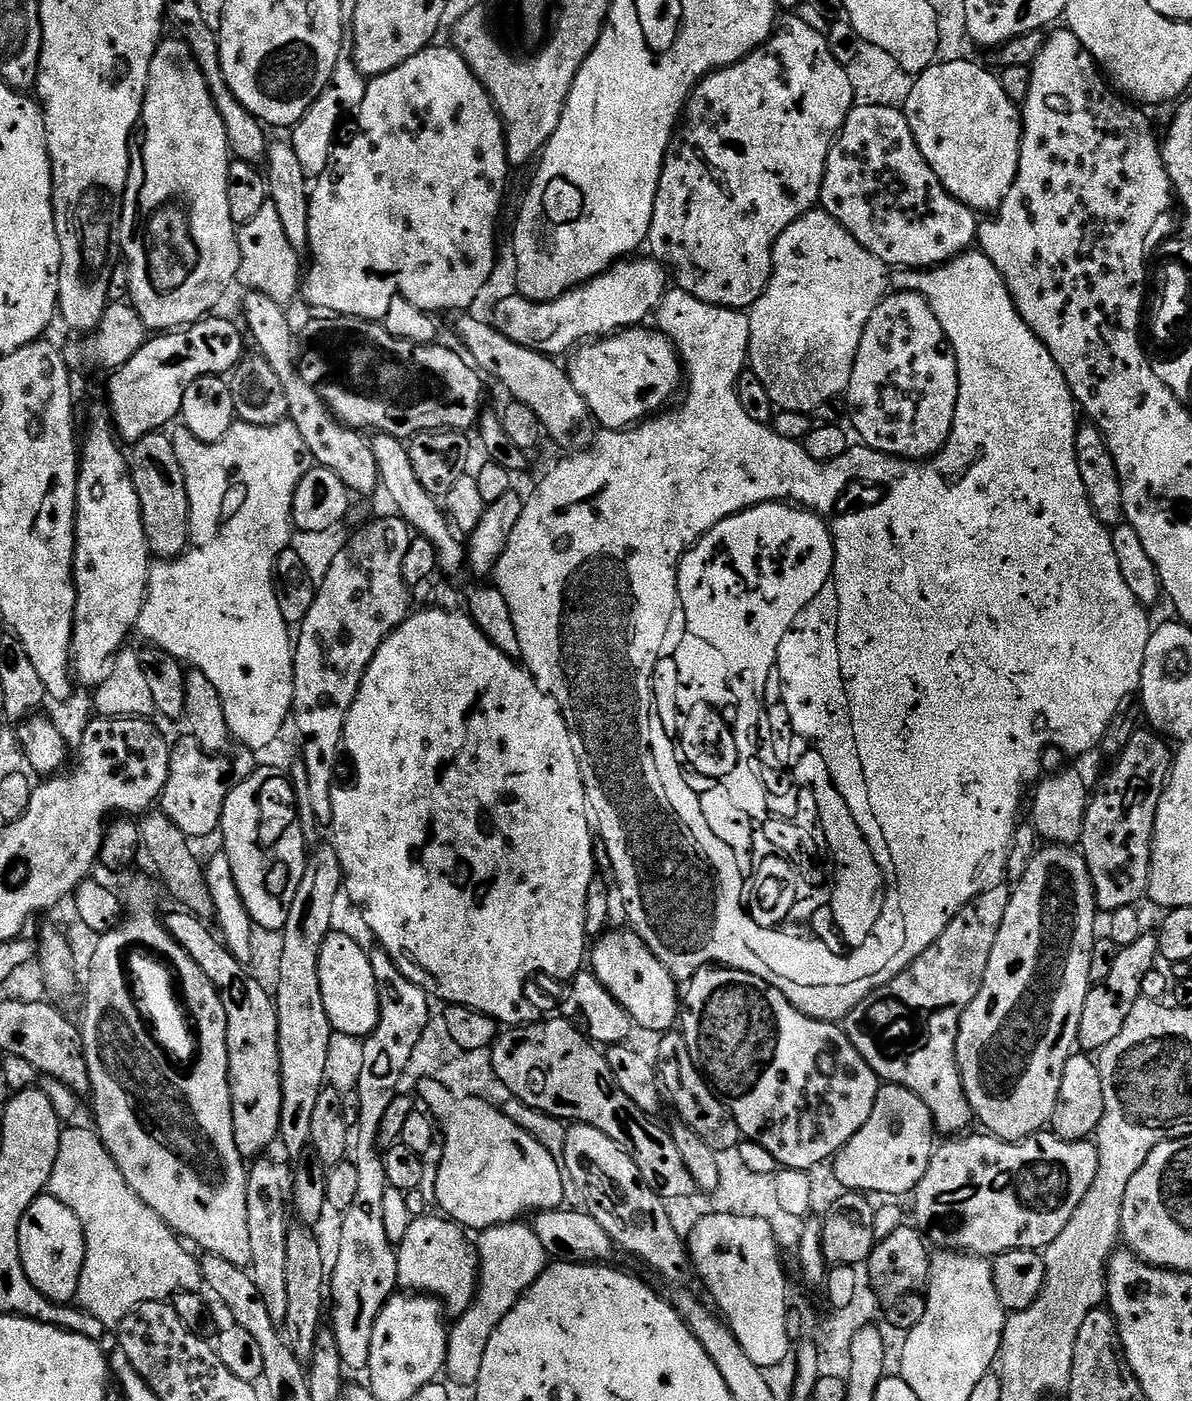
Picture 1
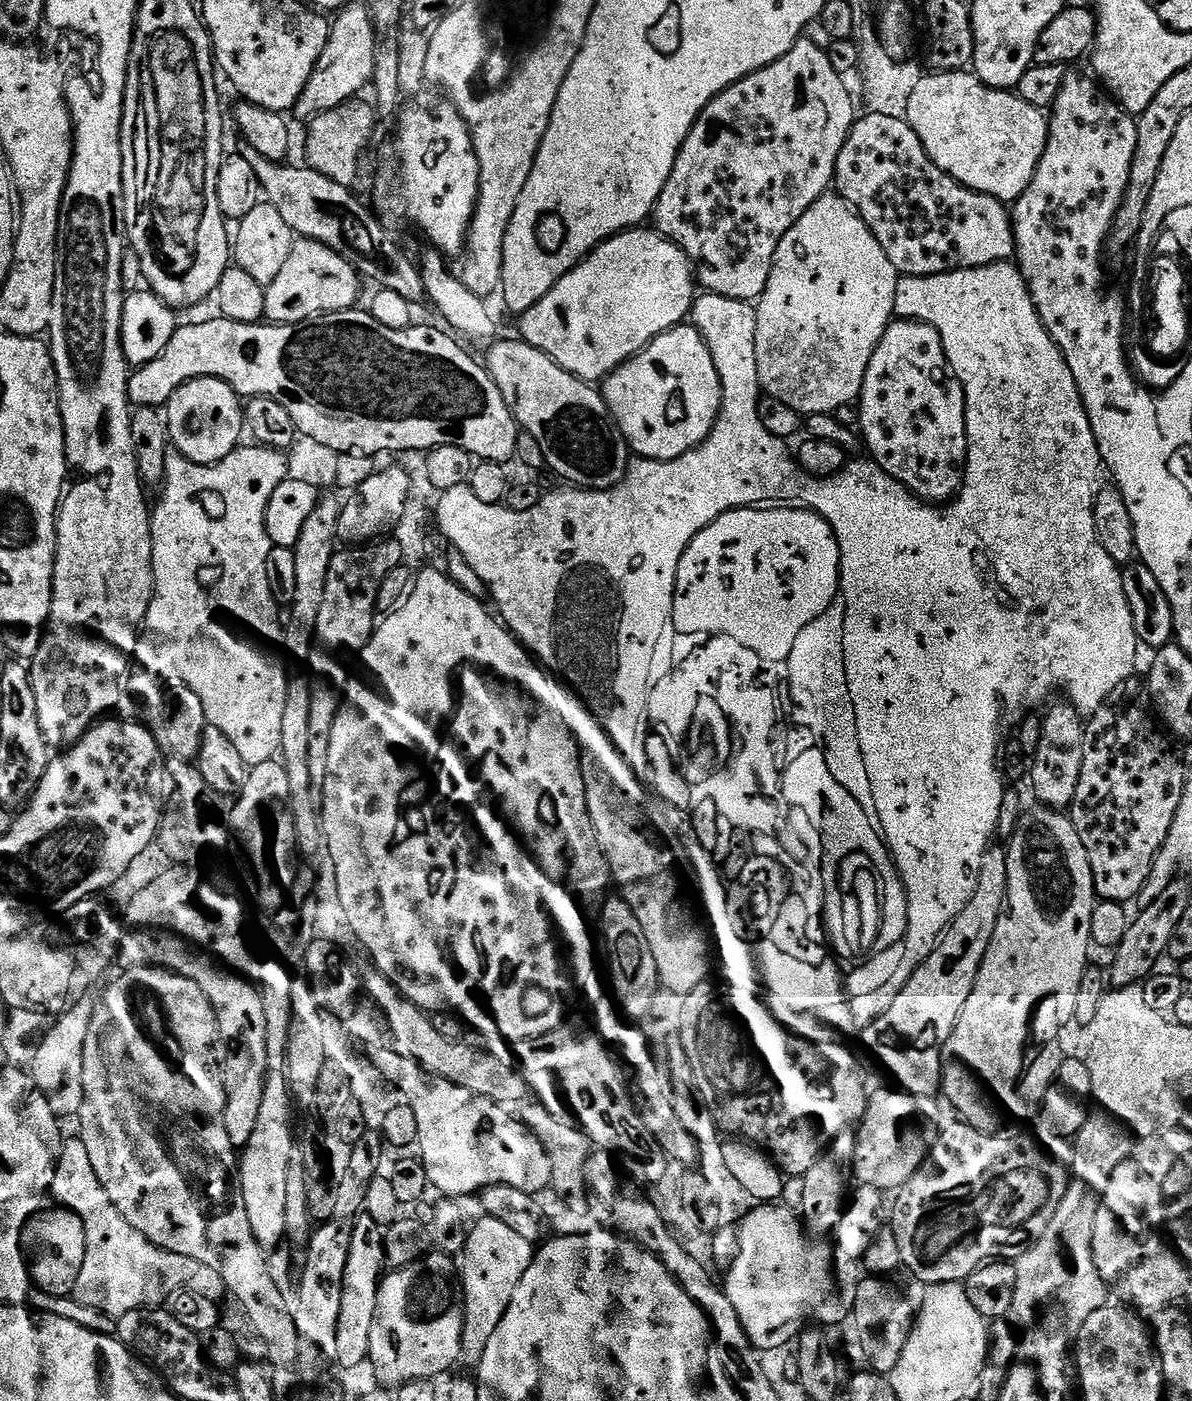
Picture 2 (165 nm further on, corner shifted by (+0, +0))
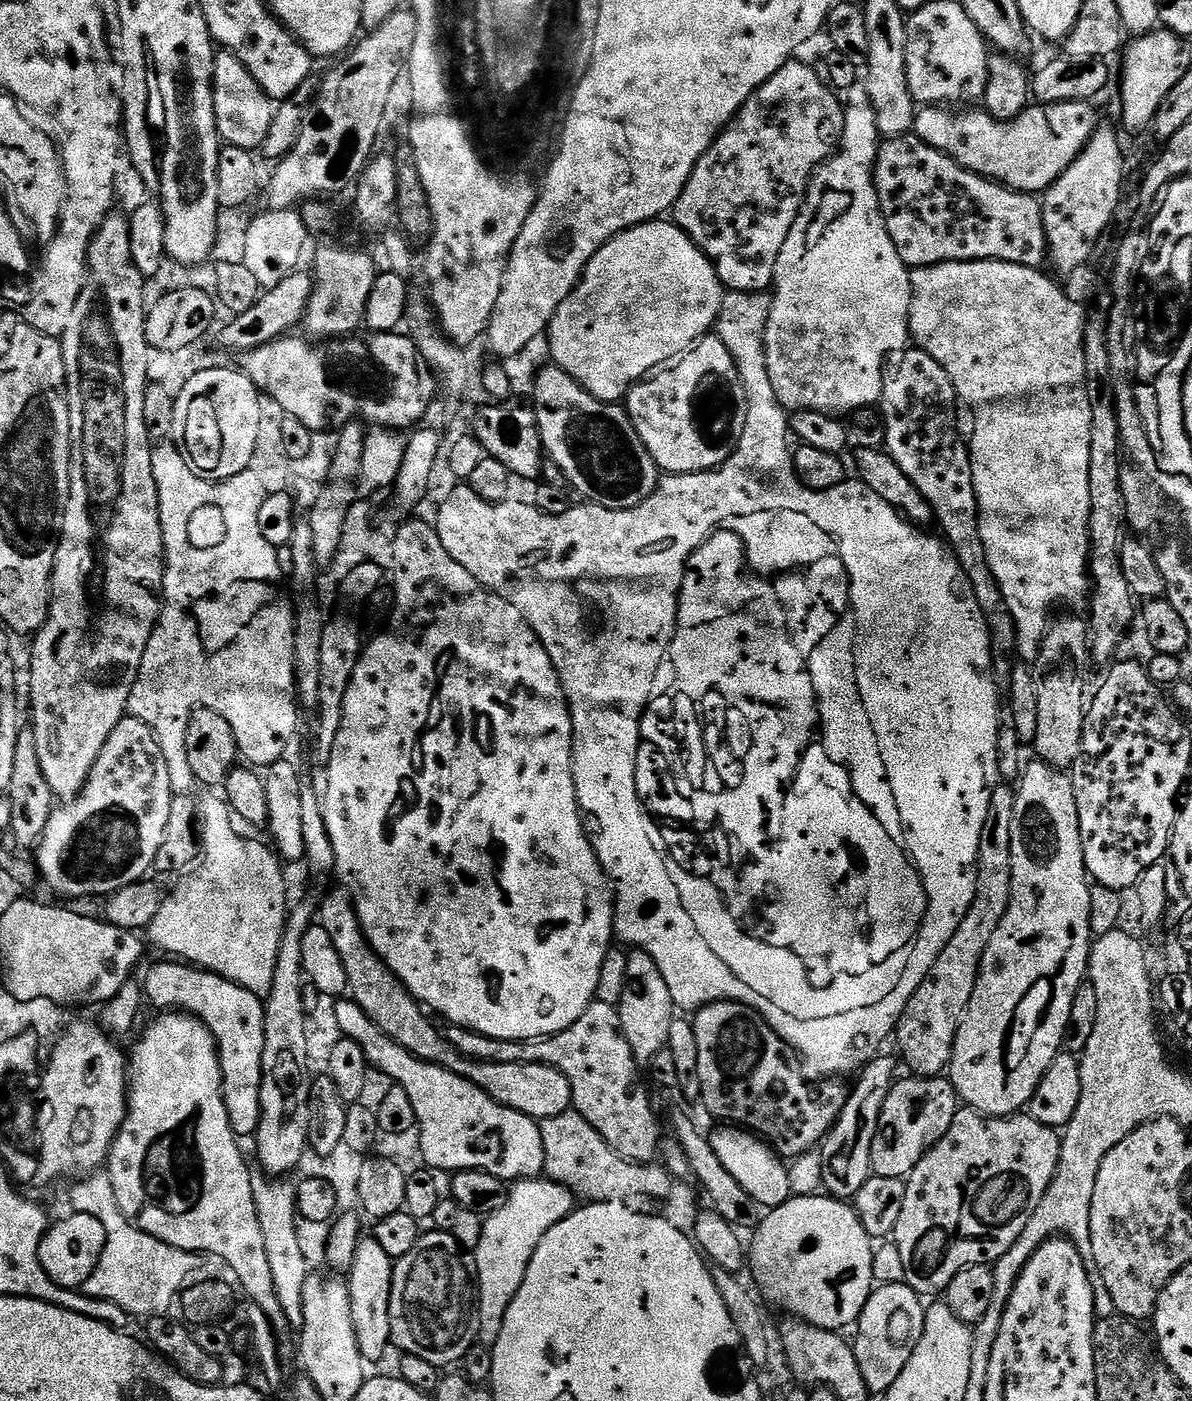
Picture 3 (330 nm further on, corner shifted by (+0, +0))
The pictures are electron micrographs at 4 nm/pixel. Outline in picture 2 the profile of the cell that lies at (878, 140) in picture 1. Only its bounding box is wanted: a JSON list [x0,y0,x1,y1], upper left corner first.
[835,112,1016,276]

